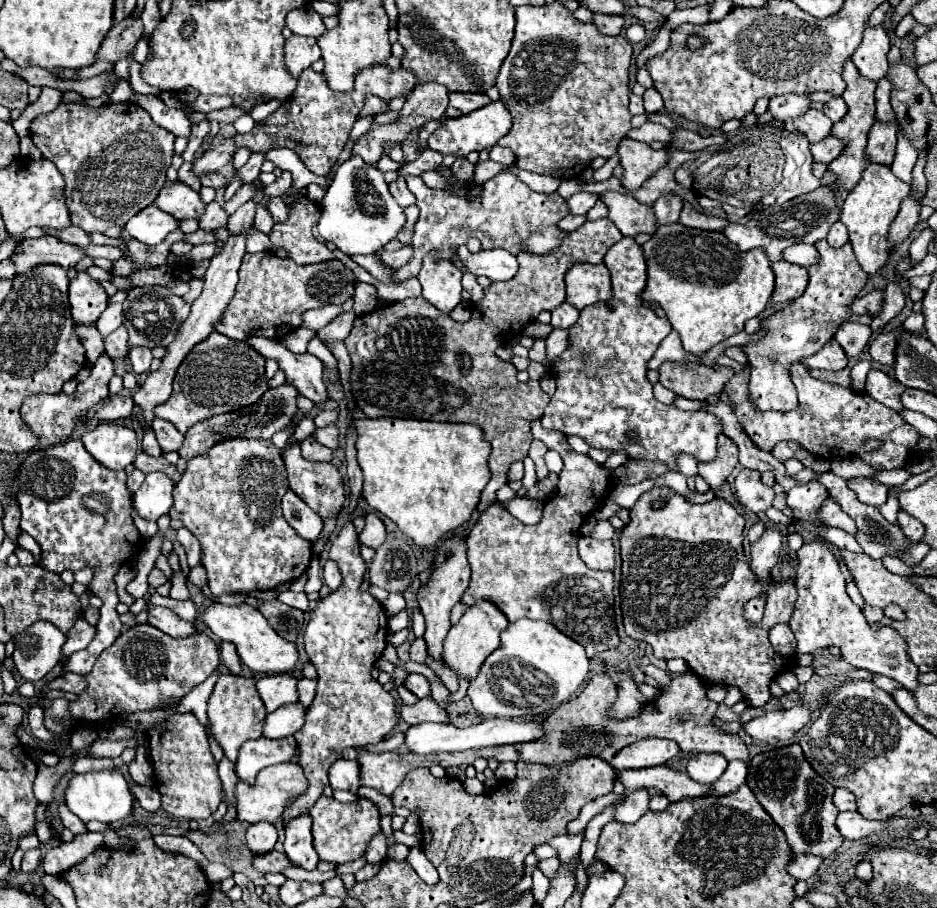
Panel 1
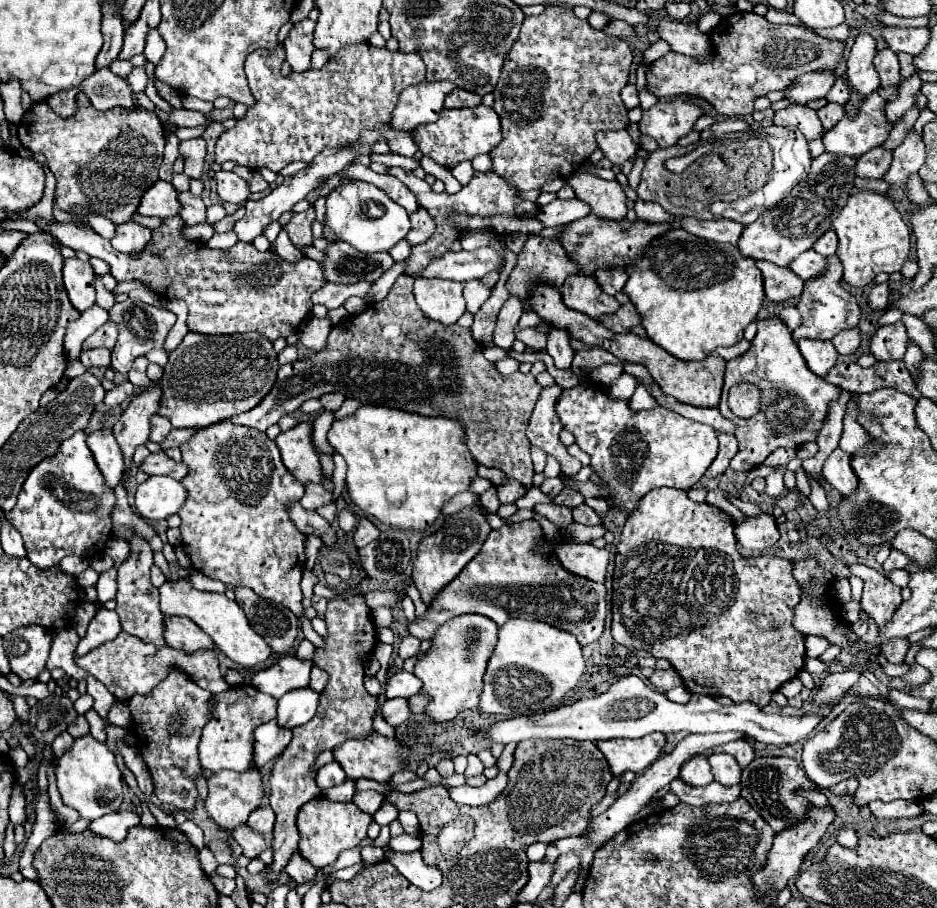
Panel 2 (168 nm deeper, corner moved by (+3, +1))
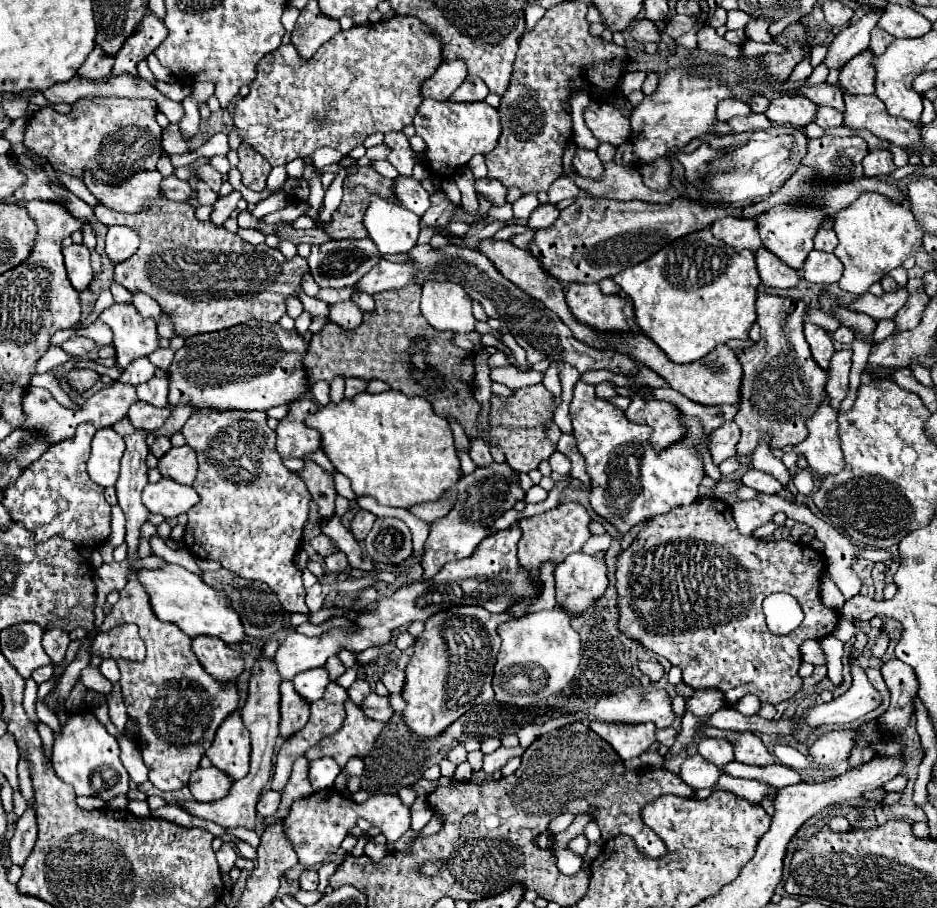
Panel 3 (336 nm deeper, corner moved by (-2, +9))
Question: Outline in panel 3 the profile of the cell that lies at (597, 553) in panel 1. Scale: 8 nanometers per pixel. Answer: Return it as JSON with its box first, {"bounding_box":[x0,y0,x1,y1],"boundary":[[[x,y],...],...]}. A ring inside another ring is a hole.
{"bounding_box":[555,553,607,615],"boundary":[[[573,553],[555,569],[557,605],[571,615],[581,615],[607,589],[605,559]]]}

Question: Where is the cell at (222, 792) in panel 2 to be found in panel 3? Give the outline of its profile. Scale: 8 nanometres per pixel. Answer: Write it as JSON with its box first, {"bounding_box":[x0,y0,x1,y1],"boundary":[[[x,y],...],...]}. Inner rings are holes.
{"bounding_box":[189,767,233,801],"boundary":[[[197,767],[189,777],[189,791],[197,801],[217,801],[227,795],[231,783],[233,781],[217,767]]]}

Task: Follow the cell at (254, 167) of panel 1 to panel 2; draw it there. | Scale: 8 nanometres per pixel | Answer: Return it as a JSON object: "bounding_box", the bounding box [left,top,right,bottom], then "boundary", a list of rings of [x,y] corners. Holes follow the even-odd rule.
{"bounding_box":[216,171,250,205],"boundary":[[[218,171],[216,183],[218,183],[218,195],[222,201],[244,205],[250,197],[248,183],[238,175],[228,175],[228,171]]]}

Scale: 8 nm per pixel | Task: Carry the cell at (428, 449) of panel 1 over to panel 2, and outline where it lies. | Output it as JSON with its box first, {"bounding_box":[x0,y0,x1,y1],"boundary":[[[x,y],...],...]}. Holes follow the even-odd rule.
{"bounding_box":[328,405,476,531],"boundary":[[[362,405],[354,415],[334,421],[328,431],[330,445],[346,459],[346,485],[350,499],[378,521],[410,531],[426,531],[442,515],[444,505],[460,491],[466,491],[476,473],[476,461],[464,443],[464,429],[456,419],[420,417],[390,407]]]}

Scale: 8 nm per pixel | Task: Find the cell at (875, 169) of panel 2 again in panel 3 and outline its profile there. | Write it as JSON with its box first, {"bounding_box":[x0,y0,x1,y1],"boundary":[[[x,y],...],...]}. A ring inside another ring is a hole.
{"bounding_box":[863,151,895,177],"boundary":[[[869,151],[869,155],[863,159],[863,169],[867,177],[881,177],[881,175],[889,175],[895,165],[893,165],[893,157],[889,155],[889,151]]]}

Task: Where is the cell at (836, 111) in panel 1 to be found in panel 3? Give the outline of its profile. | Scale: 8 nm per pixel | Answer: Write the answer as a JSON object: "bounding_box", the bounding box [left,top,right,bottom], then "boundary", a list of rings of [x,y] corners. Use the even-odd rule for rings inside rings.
{"bounding_box":[815,107,843,129],"boundary":[[[819,107],[817,115],[815,115],[815,123],[823,129],[839,127],[843,123],[843,115],[841,115],[841,111],[835,111],[831,107]]]}

